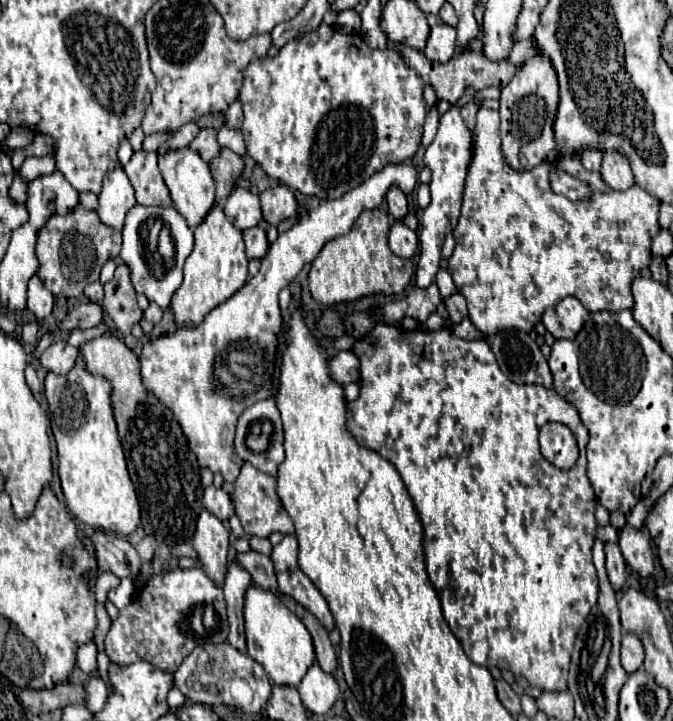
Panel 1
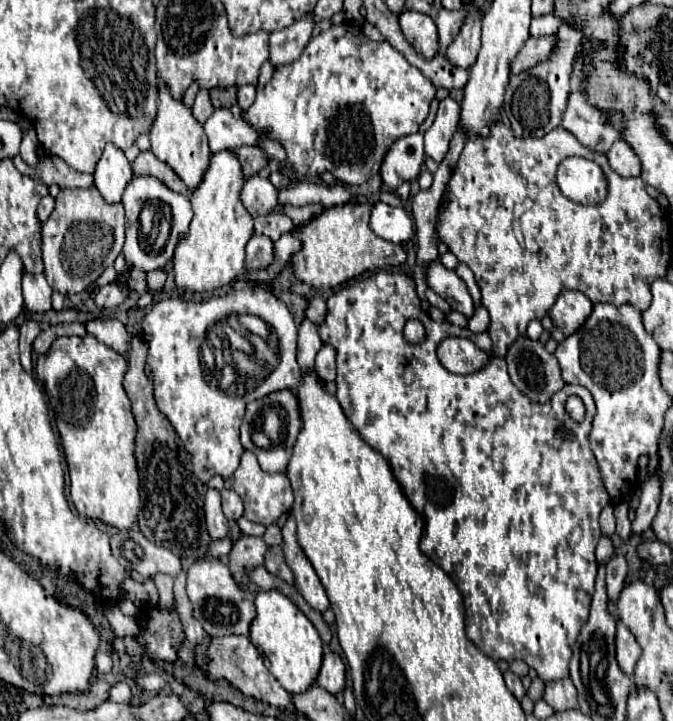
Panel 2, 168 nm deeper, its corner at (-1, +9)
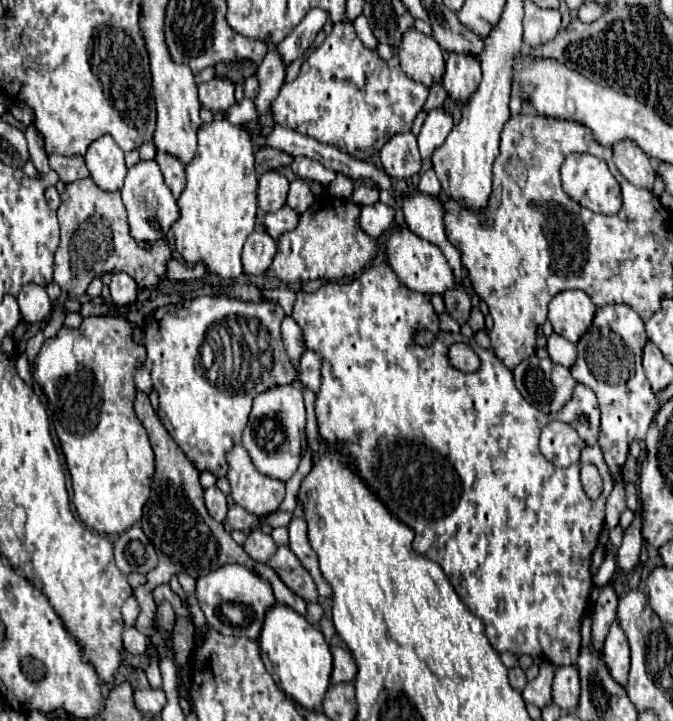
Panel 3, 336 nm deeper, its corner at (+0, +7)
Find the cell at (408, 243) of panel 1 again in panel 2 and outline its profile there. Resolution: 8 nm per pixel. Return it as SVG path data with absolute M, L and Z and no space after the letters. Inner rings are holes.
M377 202L371 212L371 230L389 242L403 244L413 238L413 222L403 208Z

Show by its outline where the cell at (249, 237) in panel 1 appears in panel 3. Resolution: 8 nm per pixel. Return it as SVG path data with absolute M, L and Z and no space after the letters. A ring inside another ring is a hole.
M282 206L278 212L268 212L260 216L266 232L276 240L284 232L290 232L298 226L298 214L290 206Z

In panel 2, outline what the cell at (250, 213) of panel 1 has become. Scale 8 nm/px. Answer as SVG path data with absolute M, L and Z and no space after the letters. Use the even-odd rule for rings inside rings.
M251 176L245 180L239 198L247 212L257 218L277 206L277 188L265 176Z

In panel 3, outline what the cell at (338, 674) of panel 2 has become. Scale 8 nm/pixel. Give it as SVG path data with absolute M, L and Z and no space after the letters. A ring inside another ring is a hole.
M332 648L332 656L334 656L334 670L332 670L332 684L340 684L340 682L352 682L358 668L354 664L354 658L350 656L348 648Z

